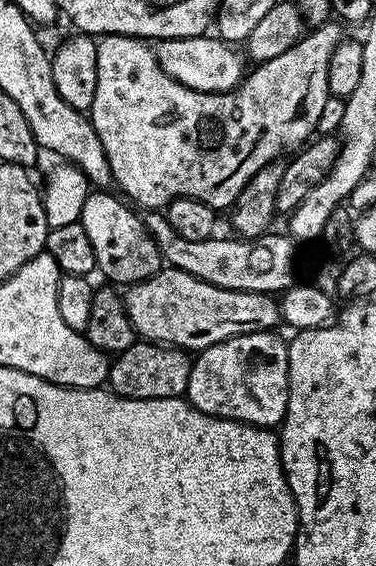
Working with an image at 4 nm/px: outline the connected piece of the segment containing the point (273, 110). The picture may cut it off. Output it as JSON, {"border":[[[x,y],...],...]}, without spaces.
{"border":[[[327,19],[326,23],[317,25],[313,30],[310,30],[314,32],[307,31],[301,40],[297,40],[288,50],[284,50],[284,54],[279,54],[276,58],[268,58],[268,62],[257,65],[253,69],[255,72],[251,76],[249,73],[242,83],[237,84],[231,92],[197,92],[180,82],[176,82],[171,76],[164,74],[153,47],[137,36],[101,37],[97,41],[98,49],[96,50],[96,94],[92,97],[88,119],[100,138],[100,146],[104,146],[104,154],[108,158],[108,166],[110,167],[110,179],[115,185],[118,183],[119,189],[117,188],[117,191],[131,205],[142,210],[165,209],[166,205],[178,200],[181,196],[196,198],[215,210],[229,209],[240,192],[244,190],[245,184],[258,170],[263,168],[265,164],[270,164],[279,159],[285,148],[297,149],[299,146],[305,145],[315,135],[320,122],[320,114],[324,110],[324,102],[328,102],[328,98],[331,96],[328,90],[328,66],[332,62],[332,54],[339,48],[344,39],[341,27],[343,28],[343,25],[337,19]]]}

